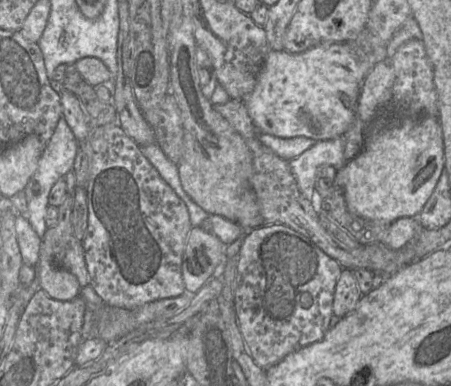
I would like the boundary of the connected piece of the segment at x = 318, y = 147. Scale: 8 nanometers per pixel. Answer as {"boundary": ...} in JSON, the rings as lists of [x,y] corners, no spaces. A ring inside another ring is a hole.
{"boundary":[[[343,137],[318,141],[298,157],[288,161],[298,189],[305,199],[314,199],[315,177],[321,165],[330,165],[338,169],[347,162],[344,159],[344,148]]]}

